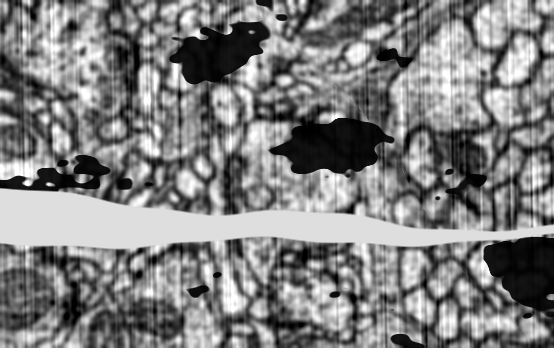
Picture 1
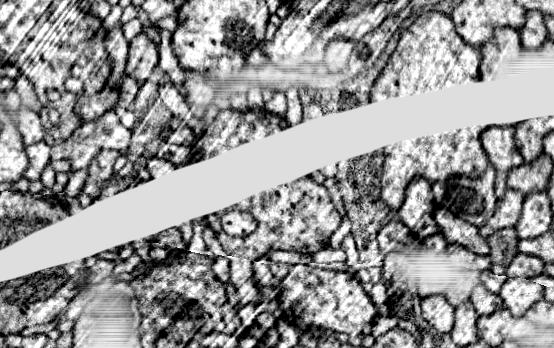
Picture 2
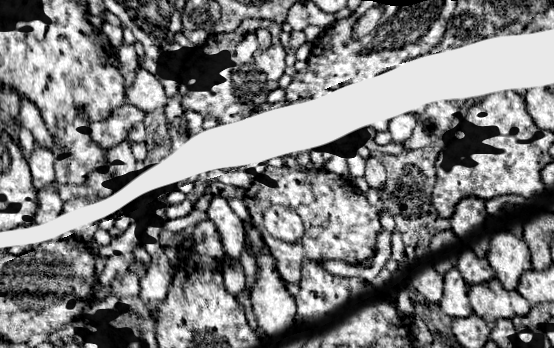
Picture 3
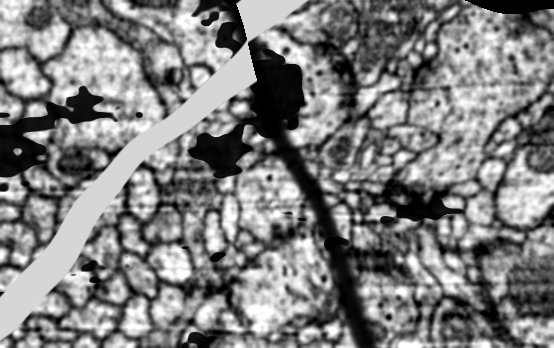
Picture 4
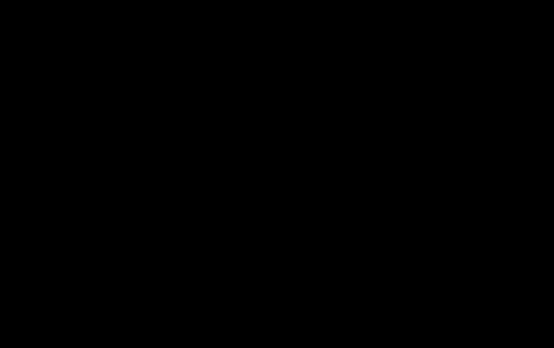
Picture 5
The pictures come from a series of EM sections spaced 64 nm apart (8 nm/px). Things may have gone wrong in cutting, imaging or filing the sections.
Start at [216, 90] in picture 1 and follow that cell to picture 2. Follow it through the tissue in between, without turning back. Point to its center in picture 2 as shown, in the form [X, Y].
[197, 89]

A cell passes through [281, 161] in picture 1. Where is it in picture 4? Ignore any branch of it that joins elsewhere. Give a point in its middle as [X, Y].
[271, 192]

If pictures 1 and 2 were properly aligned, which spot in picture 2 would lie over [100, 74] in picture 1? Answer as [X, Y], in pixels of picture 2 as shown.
[66, 55]

